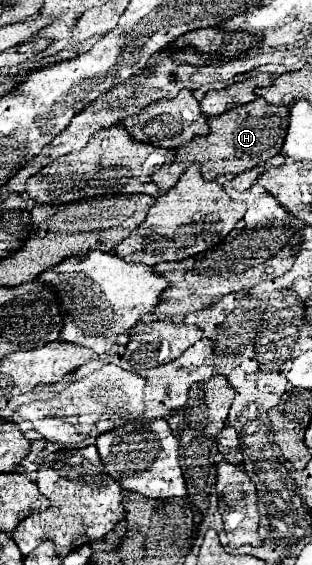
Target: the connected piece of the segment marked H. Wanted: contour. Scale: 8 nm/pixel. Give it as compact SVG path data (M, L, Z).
M256 98L256 102L236 106L226 114L208 118L210 124L208 138L196 136L192 142L188 142L188 146L176 148L178 160L172 166L162 166L152 180L160 186L160 190L168 192L180 180L184 170L194 162L198 162L204 168L204 178L208 180L214 180L220 174L234 174L234 176L242 174L258 166L260 162L280 154L288 130L288 116L290 116L288 106L274 106L268 104L264 98Z

